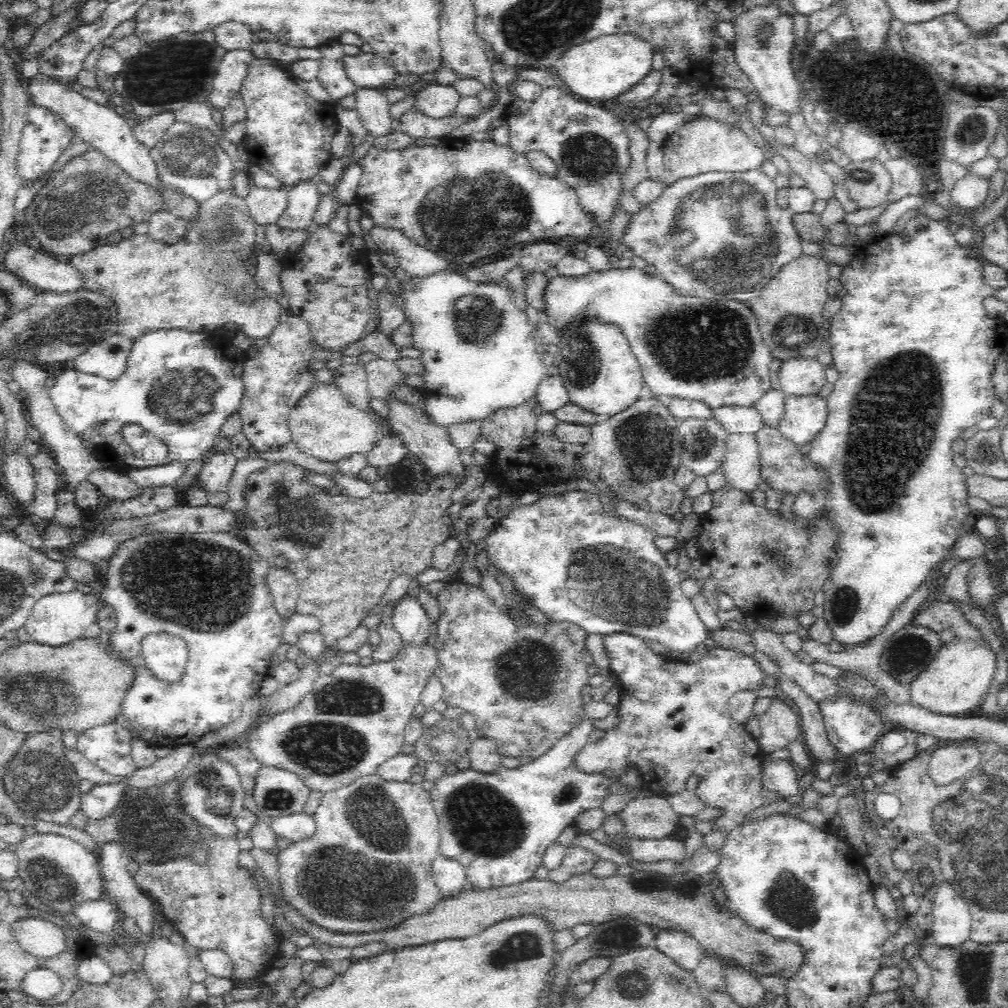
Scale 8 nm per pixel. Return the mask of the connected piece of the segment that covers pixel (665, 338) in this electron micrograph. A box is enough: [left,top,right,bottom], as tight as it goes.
[546,267,772,411]

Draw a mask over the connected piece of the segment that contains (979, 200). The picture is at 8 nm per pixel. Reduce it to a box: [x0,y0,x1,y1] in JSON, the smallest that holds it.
[950,169,989,209]

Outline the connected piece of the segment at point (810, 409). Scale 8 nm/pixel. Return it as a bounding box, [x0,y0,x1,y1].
[780,396,828,447]

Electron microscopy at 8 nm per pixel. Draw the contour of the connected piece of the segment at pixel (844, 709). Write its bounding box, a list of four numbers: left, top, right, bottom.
[819,701,894,761]

